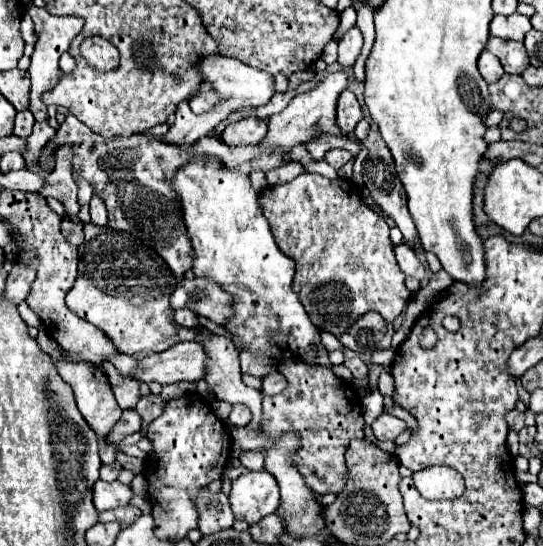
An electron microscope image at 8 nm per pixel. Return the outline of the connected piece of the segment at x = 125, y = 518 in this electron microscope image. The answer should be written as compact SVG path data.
M125 505L125 507L117 507L111 509L109 513L101 513L101 521L117 521L121 525L121 529L125 529L127 525L131 525L137 517L141 515L141 511L133 505Z

